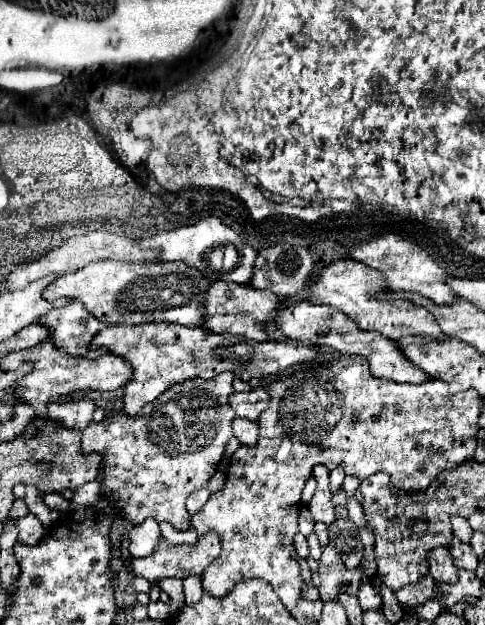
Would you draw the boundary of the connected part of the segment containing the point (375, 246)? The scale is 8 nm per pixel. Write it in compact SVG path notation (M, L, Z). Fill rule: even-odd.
M376 236L370 242L352 248L350 254L354 260L360 260L366 266L384 272L388 276L388 286L394 292L416 292L430 298L438 306L450 306L460 300L460 296L456 296L446 282L446 270L438 266L427 251L412 242L402 242L402 238L396 236Z

